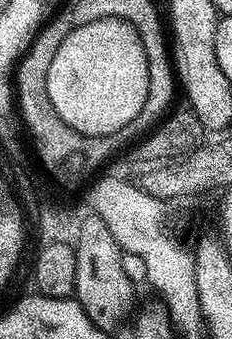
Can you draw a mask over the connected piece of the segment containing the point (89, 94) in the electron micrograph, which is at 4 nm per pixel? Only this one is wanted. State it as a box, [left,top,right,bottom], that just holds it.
[47,18,147,137]

